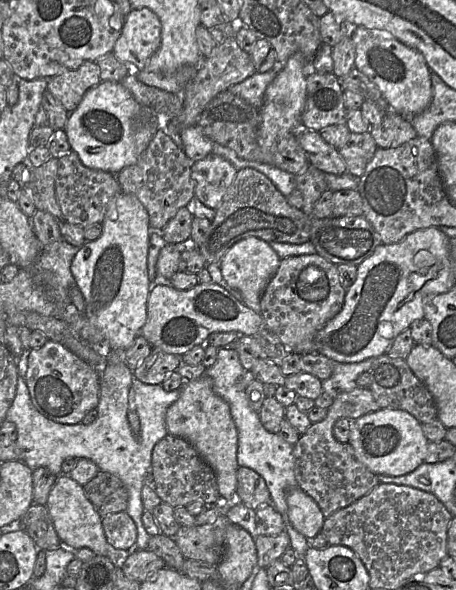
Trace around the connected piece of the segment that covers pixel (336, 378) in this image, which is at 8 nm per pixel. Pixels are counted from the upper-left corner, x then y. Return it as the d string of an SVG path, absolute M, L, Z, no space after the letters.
M369 358L356 363L337 362L333 374L326 380L322 380L325 393L332 398L339 394L351 391L357 387L357 378L363 372L370 371L375 358Z

